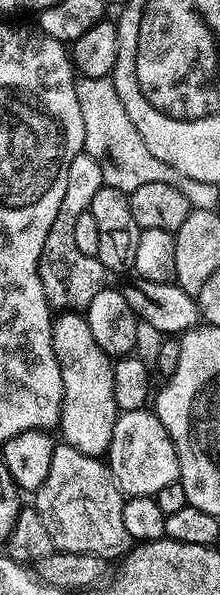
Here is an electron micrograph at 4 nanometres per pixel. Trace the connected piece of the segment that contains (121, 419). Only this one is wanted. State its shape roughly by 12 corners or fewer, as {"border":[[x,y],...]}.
{"border":[[149,408],[119,412],[108,454],[126,497],[178,479],[178,456]]}

